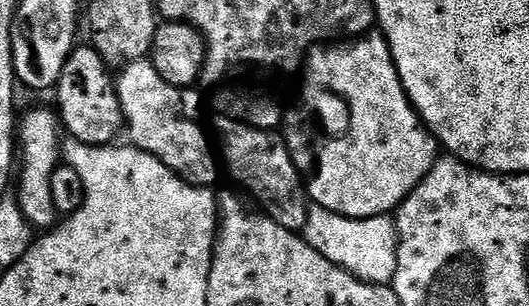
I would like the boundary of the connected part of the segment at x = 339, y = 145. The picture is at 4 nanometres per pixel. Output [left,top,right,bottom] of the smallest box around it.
[283,31,439,219]

